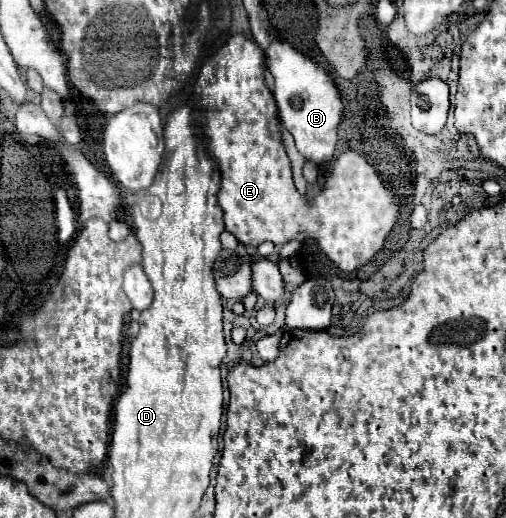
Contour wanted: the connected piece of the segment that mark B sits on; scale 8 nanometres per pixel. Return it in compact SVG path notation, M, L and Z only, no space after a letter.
M282 39L273 41L266 50L266 66L274 76L274 98L278 104L280 120L286 130L294 136L298 152L316 164L328 162L334 156L338 142L338 124L342 116L342 100L332 78L308 56L296 52Z

